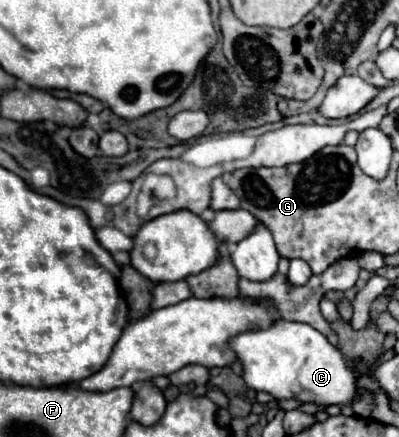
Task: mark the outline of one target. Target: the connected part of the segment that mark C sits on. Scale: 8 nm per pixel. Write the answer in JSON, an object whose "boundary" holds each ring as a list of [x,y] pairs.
{"boundary":[[[284,318],[274,320],[268,328],[262,330],[248,330],[228,338],[228,348],[234,352],[236,362],[242,364],[242,378],[248,388],[256,392],[266,392],[276,400],[294,398],[300,402],[314,402],[314,404],[348,404],[356,392],[356,372],[348,366],[346,358],[328,342],[324,334],[320,334],[310,324],[302,322],[288,322]]]}

